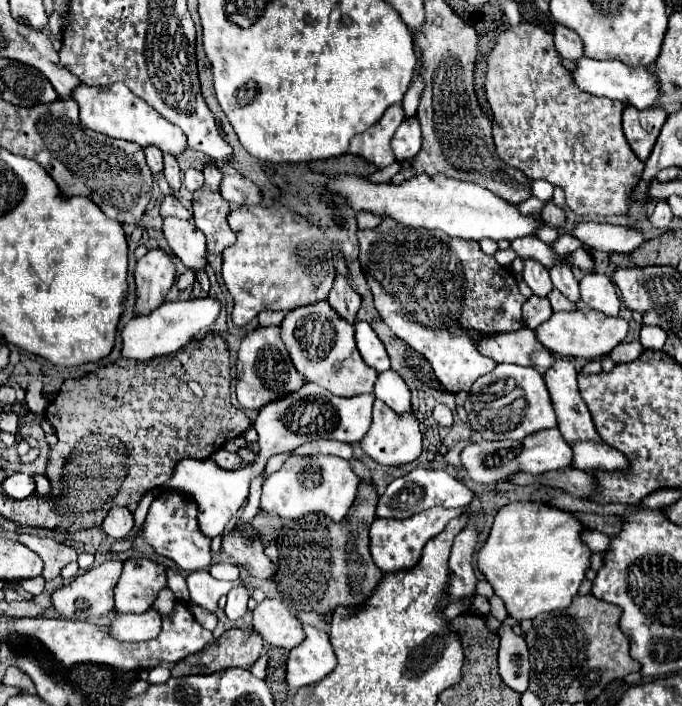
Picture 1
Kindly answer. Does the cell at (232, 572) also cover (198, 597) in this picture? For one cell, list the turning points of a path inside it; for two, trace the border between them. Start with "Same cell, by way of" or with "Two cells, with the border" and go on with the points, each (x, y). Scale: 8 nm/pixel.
Two cells, with the border (209, 570), (209, 573), (215, 579), (232, 582)

